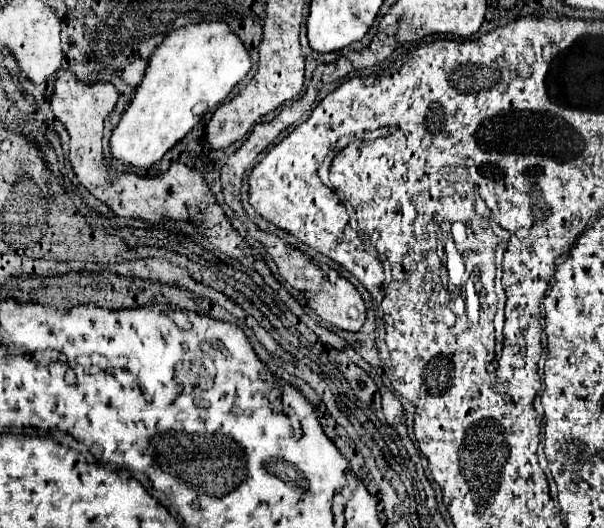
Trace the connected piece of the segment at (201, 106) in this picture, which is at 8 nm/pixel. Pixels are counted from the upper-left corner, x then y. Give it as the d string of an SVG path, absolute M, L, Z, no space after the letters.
M200 21L174 29L152 53L146 75L112 133L114 159L134 167L150 167L160 161L212 107L228 97L232 87L248 75L250 67L250 51L228 23Z

